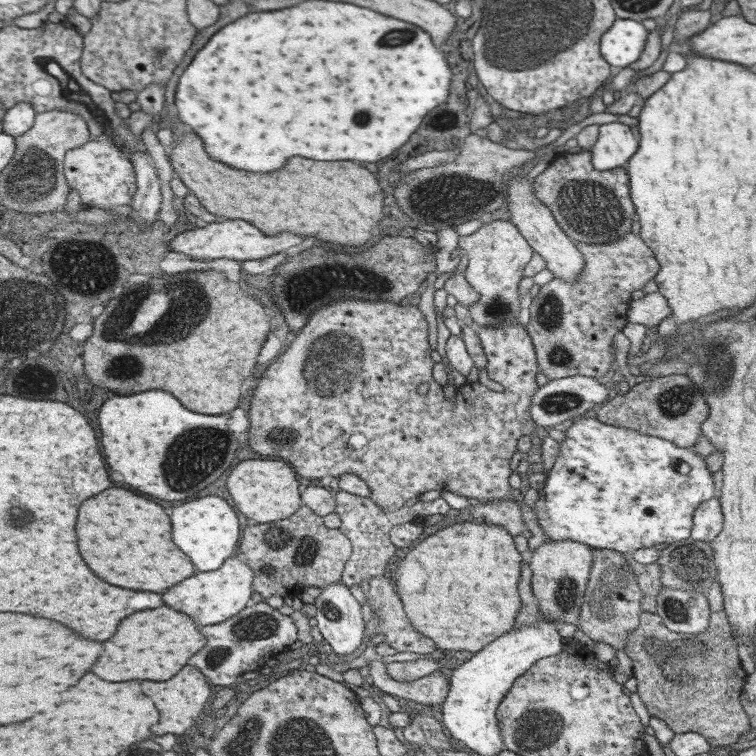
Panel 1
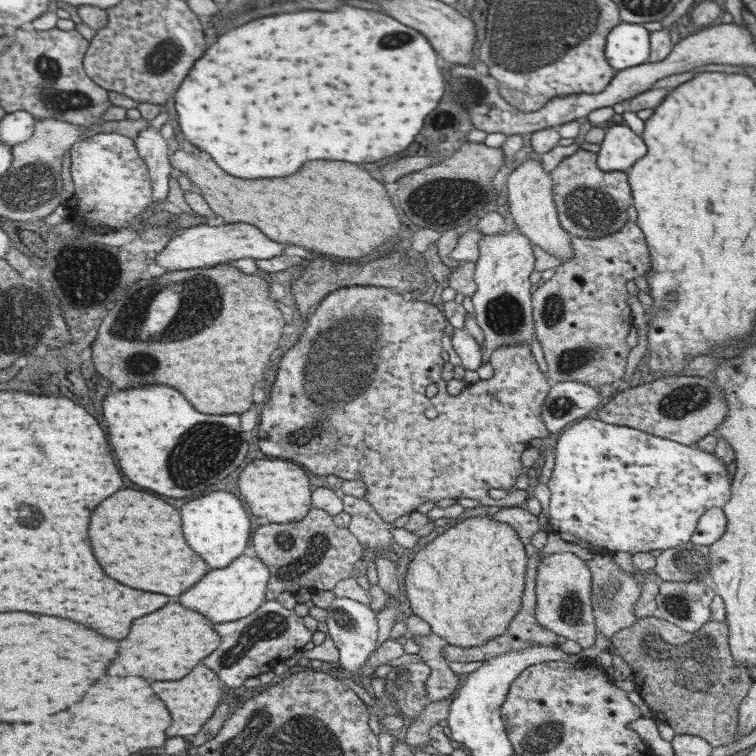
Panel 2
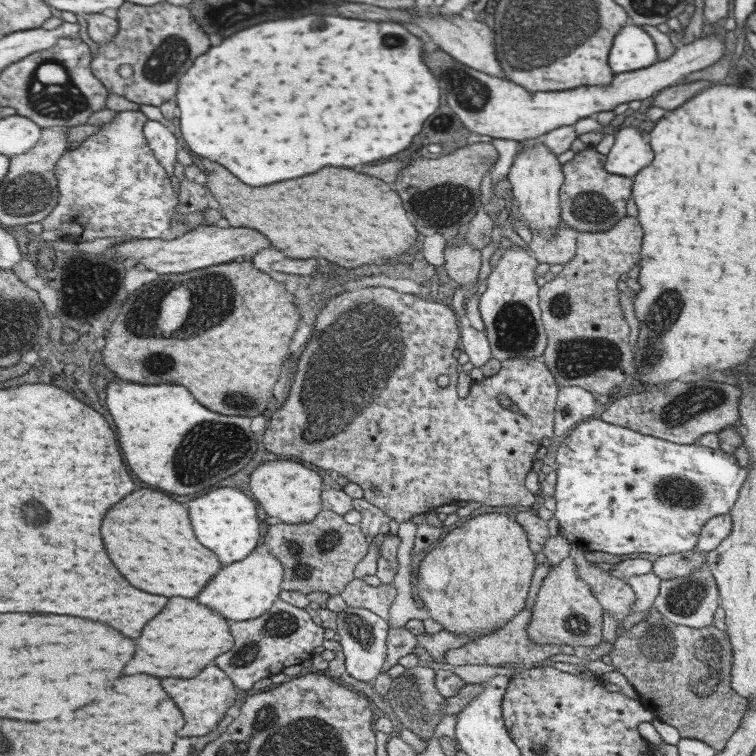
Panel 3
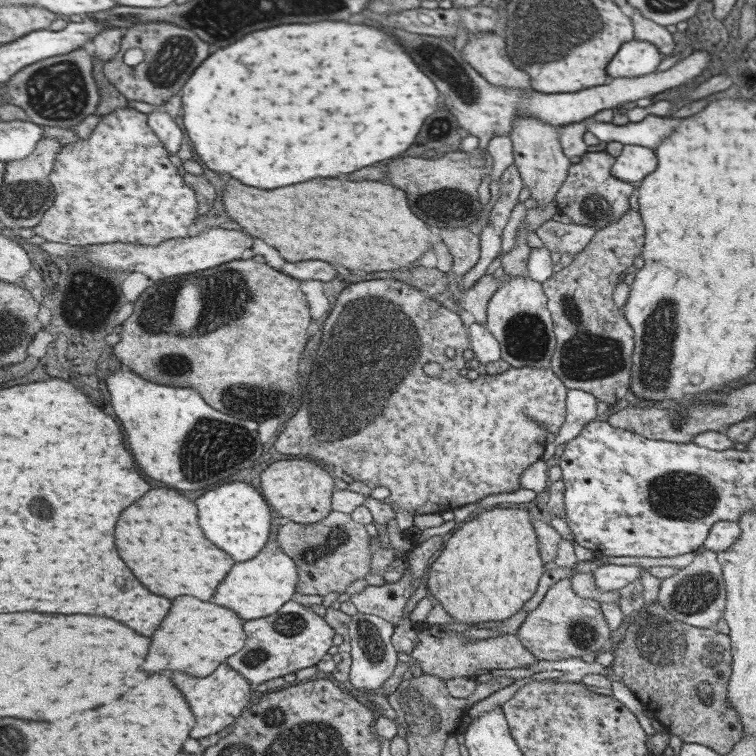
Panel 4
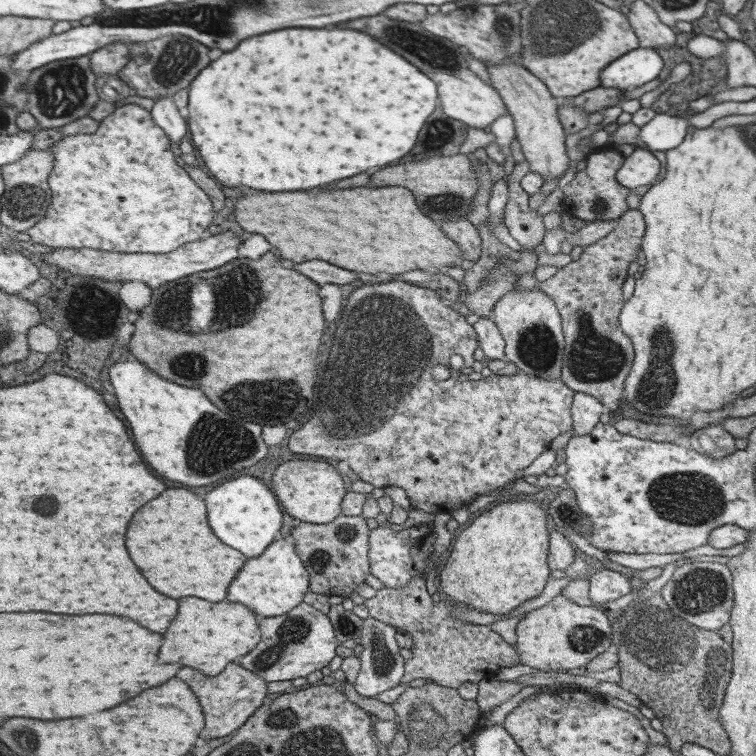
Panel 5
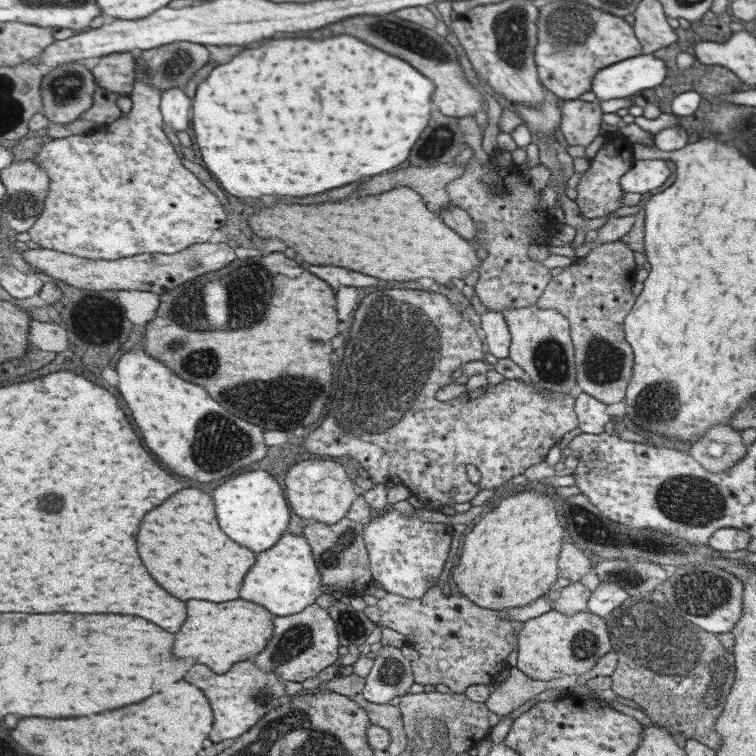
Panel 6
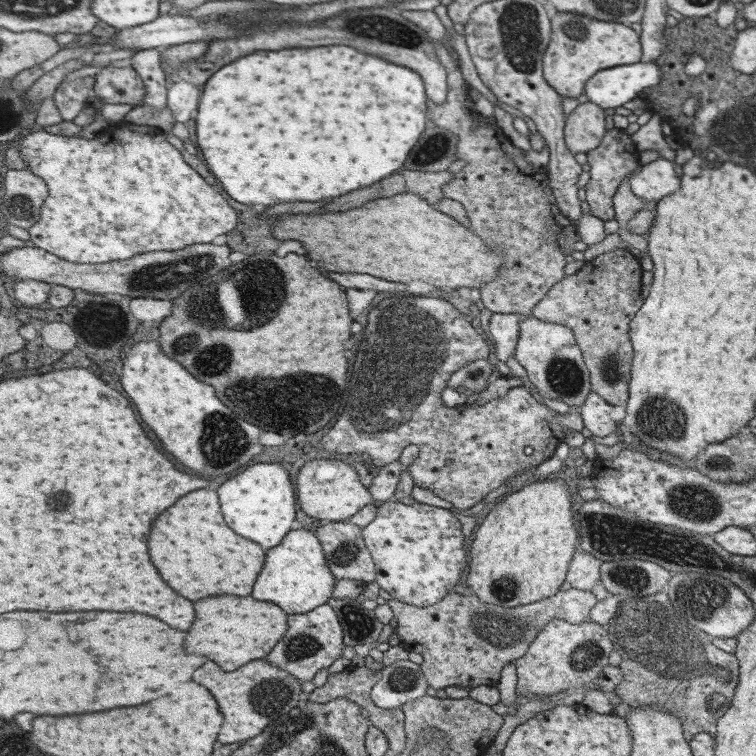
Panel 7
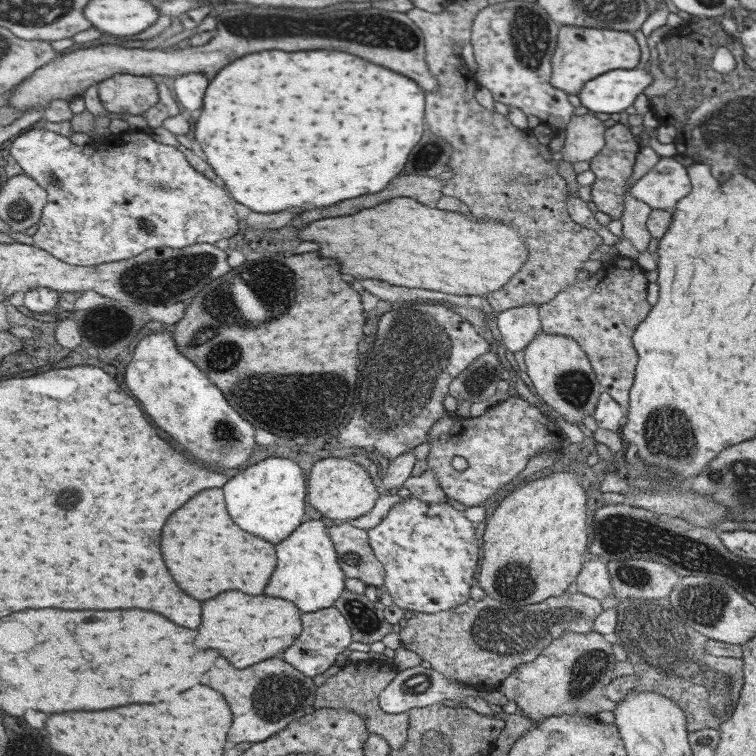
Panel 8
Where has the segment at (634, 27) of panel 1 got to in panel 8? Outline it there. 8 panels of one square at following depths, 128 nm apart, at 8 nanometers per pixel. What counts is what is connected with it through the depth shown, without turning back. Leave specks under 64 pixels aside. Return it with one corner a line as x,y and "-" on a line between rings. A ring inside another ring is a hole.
639,68
617,69
589,80
576,95
581,105
594,113
621,113
635,96
653,82
653,76

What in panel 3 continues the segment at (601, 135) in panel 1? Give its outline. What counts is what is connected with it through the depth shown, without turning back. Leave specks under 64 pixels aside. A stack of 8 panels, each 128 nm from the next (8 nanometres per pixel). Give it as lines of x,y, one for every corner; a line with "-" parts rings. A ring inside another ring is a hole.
633,126
617,127
612,133
615,140
604,164
609,173
631,178
655,158
655,153
649,150
649,144
643,142
642,134
633,130

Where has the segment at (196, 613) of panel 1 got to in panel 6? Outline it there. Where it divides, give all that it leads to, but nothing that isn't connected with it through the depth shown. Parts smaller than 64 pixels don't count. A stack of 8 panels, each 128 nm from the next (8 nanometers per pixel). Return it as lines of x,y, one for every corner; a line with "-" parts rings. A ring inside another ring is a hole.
285,533
269,552
257,554
257,564
253,564
239,598
269,608
275,617
292,615
305,610
321,594
321,578
308,541
302,535

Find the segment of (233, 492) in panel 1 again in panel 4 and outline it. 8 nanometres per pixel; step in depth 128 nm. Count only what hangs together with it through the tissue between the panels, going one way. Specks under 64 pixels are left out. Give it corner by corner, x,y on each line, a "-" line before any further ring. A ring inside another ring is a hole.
279,460
269,464
261,476
259,476
259,488
261,492
265,492
265,500
269,500
269,504
273,508
273,512
277,512
279,516
288,519
296,524
314,524
320,523
332,510
333,482
329,478
329,474
316,462
309,460

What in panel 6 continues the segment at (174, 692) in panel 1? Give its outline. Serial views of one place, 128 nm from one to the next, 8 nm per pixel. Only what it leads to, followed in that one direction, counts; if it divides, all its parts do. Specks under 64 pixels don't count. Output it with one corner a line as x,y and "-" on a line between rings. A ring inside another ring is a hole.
249,660
249,662
233,664
233,672
225,672
219,676
213,674
207,666
195,664
189,676
185,676
187,682
197,684
197,688
201,688
205,696
209,696
209,702
213,704
213,712
217,712
217,728
213,728
213,736
209,736
209,740
221,742
228,738
240,738
249,727
260,722
268,710
287,704
289,701
283,696
283,682
279,682
281,678
275,676
273,672
263,672
251,662

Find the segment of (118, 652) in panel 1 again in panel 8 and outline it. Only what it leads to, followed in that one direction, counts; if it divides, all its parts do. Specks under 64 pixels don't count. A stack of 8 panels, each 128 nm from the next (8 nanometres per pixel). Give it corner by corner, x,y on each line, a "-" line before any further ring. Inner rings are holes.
233,590
201,604
205,604
205,620
201,620
201,628
197,632
197,646
221,652
221,656
225,660
233,660
237,668
245,668
255,662
275,657
275,654
283,654
285,648
296,642
304,630
302,613
297,612
300,609
287,600
245,596

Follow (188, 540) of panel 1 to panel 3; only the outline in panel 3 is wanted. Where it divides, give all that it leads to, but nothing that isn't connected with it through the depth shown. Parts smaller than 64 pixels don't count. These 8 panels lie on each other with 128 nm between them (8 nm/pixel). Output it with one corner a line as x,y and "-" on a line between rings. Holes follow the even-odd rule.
217,488
189,502
189,514
193,516
193,528
197,528
197,540
211,552
221,556
221,564
236,563
245,559
259,540
259,524
255,518
255,500
249,500
235,488

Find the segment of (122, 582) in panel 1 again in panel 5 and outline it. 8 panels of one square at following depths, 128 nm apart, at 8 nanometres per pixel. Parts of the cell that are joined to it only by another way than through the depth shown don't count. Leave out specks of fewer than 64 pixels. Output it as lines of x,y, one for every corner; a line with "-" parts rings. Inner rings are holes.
171,488
165,494
151,500
137,516
133,516
133,528
129,528
129,552
149,582
167,596
185,598
195,596
209,602
219,602
225,596
229,582
245,562
245,556
237,550
221,544
205,522
205,506
199,496
187,488

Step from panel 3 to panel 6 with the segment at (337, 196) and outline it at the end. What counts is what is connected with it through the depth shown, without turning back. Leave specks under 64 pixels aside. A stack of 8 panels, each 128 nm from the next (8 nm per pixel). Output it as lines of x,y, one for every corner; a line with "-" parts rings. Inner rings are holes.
395,188
377,196
361,196
361,198
343,198
341,202
325,202
325,204
281,204
275,208
261,208
249,214
249,228
259,234
259,238
277,238
287,248
291,248
301,260
307,264
331,264
349,268
355,272
363,272
367,276
379,278
381,281
408,281
417,278
431,278
439,284
451,285
455,280
463,280
471,271
478,270
479,258
476,255
477,245
467,240
443,220
435,218
419,198
419,193
410,188

